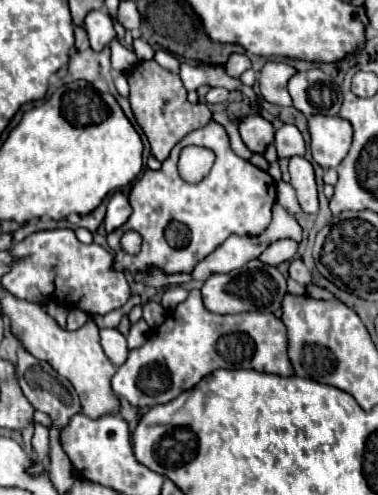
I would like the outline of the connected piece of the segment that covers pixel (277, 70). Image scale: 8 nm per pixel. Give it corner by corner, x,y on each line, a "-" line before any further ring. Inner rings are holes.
266,62
258,76
258,86
260,86
262,98
270,104
292,106
292,98
286,90
286,82
294,72
296,70
284,62

